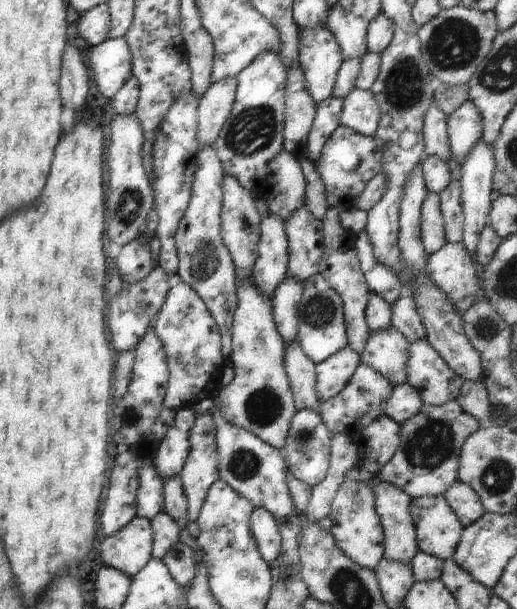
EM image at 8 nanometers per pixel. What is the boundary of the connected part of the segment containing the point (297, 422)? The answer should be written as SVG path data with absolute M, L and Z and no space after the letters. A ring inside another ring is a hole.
M302 409L296 412L288 429L286 445L281 451L292 476L310 487L317 486L318 483L324 481L329 468L331 436L319 413L314 413L312 409Z

